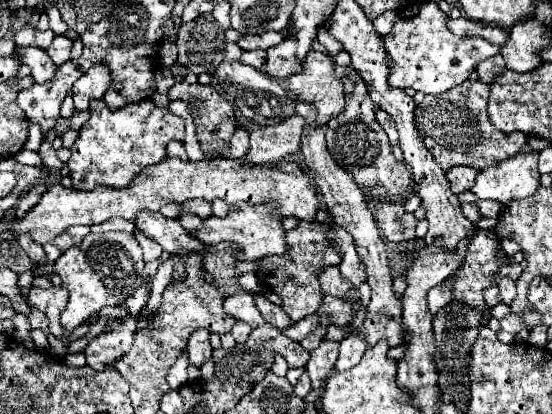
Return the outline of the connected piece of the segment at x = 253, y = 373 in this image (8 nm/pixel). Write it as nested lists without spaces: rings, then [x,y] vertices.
[[[264,323],[262,327],[256,327],[248,341],[242,343],[242,345],[236,345],[232,349],[218,349],[212,353],[212,361],[214,361],[214,369],[216,369],[216,377],[218,379],[226,379],[226,383],[242,383],[242,381],[248,381],[248,383],[258,383],[266,371],[272,367],[272,361],[274,361],[274,355],[280,353],[286,361],[288,361],[288,367],[304,367],[310,359],[310,353],[306,349],[302,349],[300,343],[284,337],[280,333],[280,329],[276,329],[274,325],[270,323]]]

